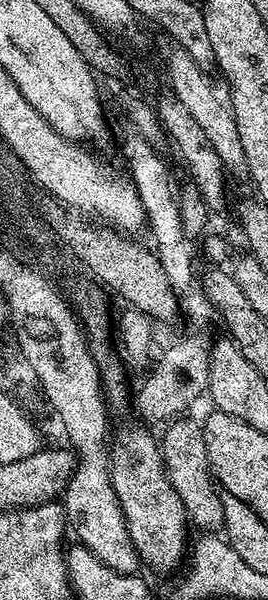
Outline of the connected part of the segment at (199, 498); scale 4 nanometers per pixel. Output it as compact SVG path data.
M188 418L172 419L163 429L161 436L161 451L163 465L167 471L169 482L173 490L177 490L177 496L181 498L188 517L203 530L219 530L225 524L225 505L222 495L211 479L211 467L209 466L209 454L205 446L203 429L200 421L187 420Z

